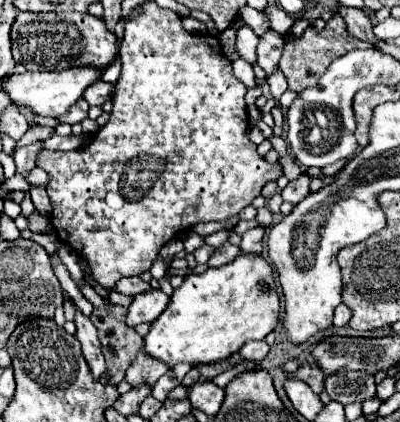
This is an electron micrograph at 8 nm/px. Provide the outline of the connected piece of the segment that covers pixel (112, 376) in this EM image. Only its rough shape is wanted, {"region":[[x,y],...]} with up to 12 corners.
{"region":[[127,307],[93,309],[107,361],[101,383],[119,385],[141,337],[125,323]]}

